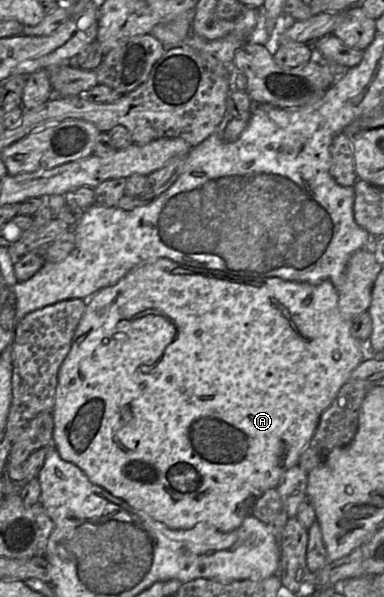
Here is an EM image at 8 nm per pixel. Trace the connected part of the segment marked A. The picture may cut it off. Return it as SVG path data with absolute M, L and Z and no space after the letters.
M165 258L131 270L116 284L99 290L87 300L84 314L76 328L70 350L58 371L58 381L52 409L52 445L55 446L64 461L73 463L80 468L92 483L104 488L113 496L124 500L131 507L145 512L153 519L164 523L171 529L191 529L197 524L202 524L221 532L236 530L241 526L244 519L251 515L253 505L257 498L266 490L276 488L283 474L291 467L298 465L299 457L313 436L322 413L330 406L340 388L351 379L352 371L363 361L363 353L361 350L363 341L352 335L352 321L346 320L341 315L338 307L338 299L339 291L329 280L319 284L309 284L286 281L278 277L245 279L230 276L219 271L186 266Z

